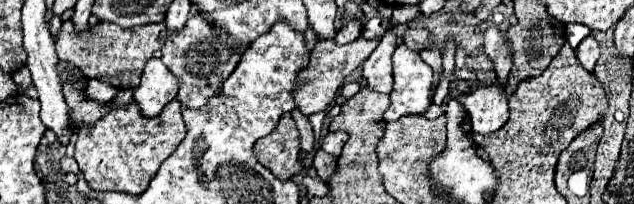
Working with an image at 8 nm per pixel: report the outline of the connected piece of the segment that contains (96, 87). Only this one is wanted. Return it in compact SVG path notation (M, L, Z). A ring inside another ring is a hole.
M91 80L89 86L87 86L87 90L85 90L87 98L99 100L99 102L111 102L117 92L119 92L117 88L109 86L109 84L103 84L103 82L99 82L99 80Z

